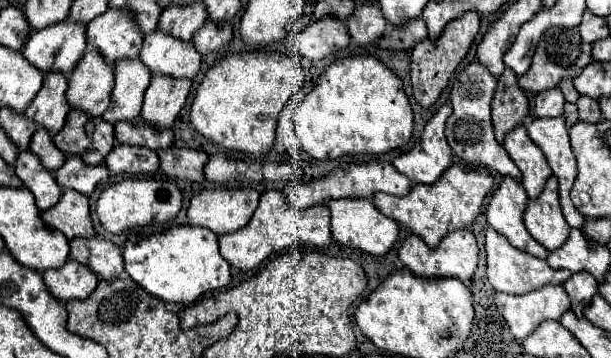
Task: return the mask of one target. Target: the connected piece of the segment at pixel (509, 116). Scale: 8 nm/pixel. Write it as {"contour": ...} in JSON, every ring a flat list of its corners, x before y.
{"contour":[[505,69,503,75,499,77,499,85,491,101,491,119,499,143,503,143,505,135,511,129,521,125,527,111,529,111,527,97,517,85,517,75,511,69]]}

